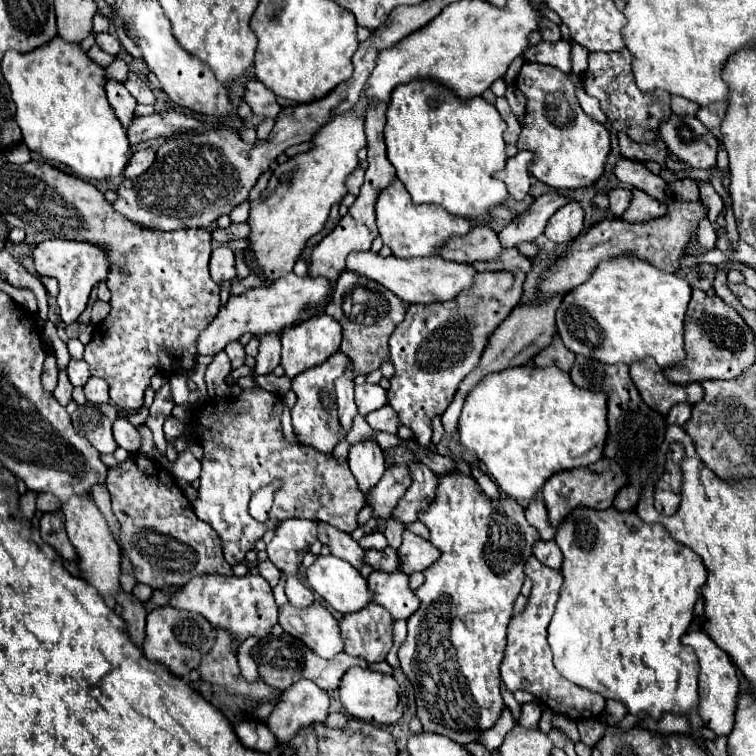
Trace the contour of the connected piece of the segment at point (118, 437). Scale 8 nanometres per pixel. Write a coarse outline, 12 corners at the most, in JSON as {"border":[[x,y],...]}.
{"border":[[127,418],[113,424],[115,442],[129,454],[141,446],[137,428]]}

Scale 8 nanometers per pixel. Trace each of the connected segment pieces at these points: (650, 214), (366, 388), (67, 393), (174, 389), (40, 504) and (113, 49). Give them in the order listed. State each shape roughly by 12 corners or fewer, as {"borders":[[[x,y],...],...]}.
{"borders":[[[641,190],[633,200],[623,220],[649,222],[663,218],[667,206]],[[357,384],[355,404],[361,416],[387,404],[379,384]],[[67,370],[59,372],[59,384],[53,396],[59,404],[67,406],[71,400],[71,382]],[[171,376],[171,394],[175,404],[185,404],[189,388],[185,376]],[[37,496],[37,510],[43,514],[57,510],[57,498]],[[95,34],[97,46],[111,56],[117,56],[121,42],[117,36]]]}

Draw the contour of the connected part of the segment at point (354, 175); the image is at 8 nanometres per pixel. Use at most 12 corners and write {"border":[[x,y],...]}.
{"border":[[355,168],[347,178],[351,194],[359,194],[365,168]]}

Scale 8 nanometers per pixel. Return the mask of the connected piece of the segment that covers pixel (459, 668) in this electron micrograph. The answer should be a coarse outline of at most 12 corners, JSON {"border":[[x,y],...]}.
{"border":[[439,476],[441,556],[401,668],[423,730],[477,742],[539,532]]}

